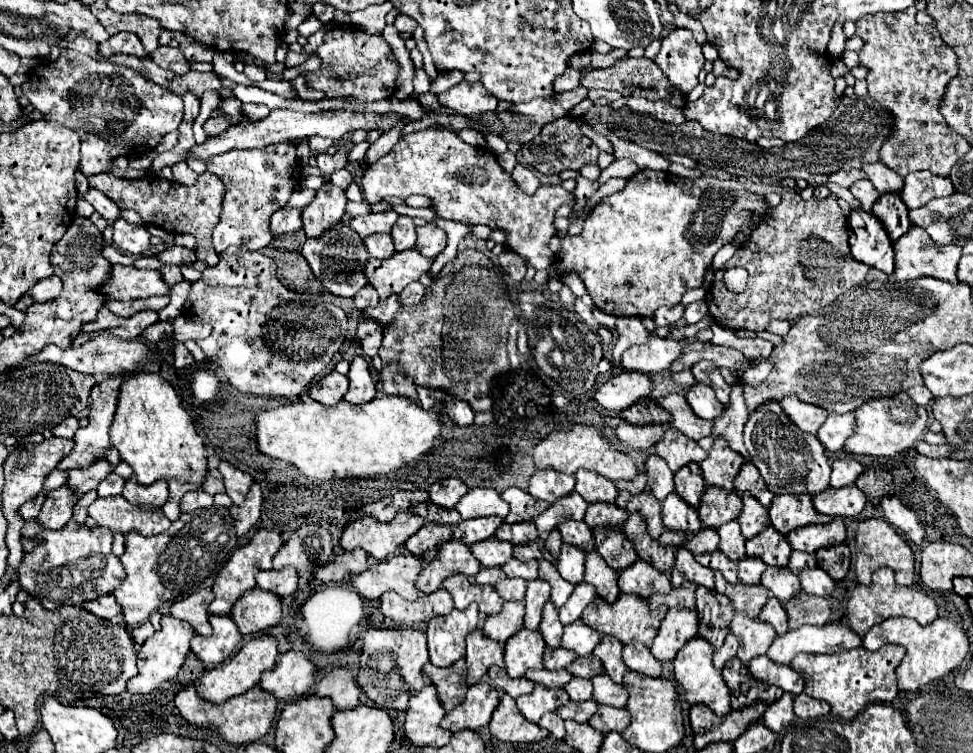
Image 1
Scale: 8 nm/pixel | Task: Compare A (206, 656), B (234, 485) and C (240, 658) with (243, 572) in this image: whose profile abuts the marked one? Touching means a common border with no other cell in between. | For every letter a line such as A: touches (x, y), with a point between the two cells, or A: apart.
A: touches (219, 615)
B: apart
C: apart

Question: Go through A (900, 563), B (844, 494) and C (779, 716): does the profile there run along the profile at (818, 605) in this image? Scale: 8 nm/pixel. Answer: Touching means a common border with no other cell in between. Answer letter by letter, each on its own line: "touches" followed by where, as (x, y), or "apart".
A: apart
B: apart
C: apart

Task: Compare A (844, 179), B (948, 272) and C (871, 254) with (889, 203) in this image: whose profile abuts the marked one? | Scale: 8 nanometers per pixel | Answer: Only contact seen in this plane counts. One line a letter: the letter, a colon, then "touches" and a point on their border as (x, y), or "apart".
A: apart
B: touches (901, 235)
C: touches (882, 226)

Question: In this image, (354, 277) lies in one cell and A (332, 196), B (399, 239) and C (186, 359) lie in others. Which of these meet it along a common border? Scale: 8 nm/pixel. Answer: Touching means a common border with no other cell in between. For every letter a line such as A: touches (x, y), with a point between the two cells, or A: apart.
A: touches (323, 233)
B: apart
C: apart

